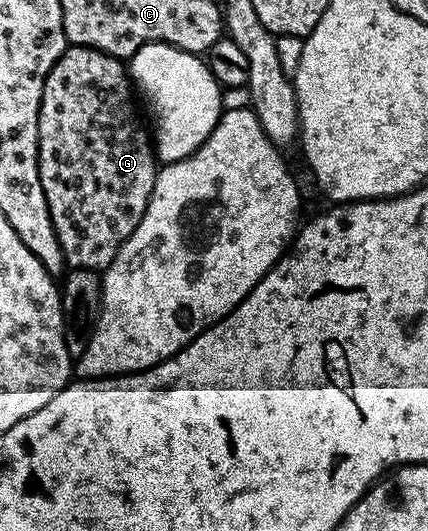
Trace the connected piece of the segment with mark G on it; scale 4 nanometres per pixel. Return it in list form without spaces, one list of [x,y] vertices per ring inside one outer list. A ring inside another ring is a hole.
[[[67,45],[44,80],[44,96],[40,100],[38,117],[40,188],[44,188],[44,200],[48,200],[48,212],[52,216],[66,266],[75,270],[106,271],[122,243],[136,232],[136,224],[140,224],[148,208],[160,166],[151,135],[138,119],[134,98],[136,102],[127,63],[87,46]]]

